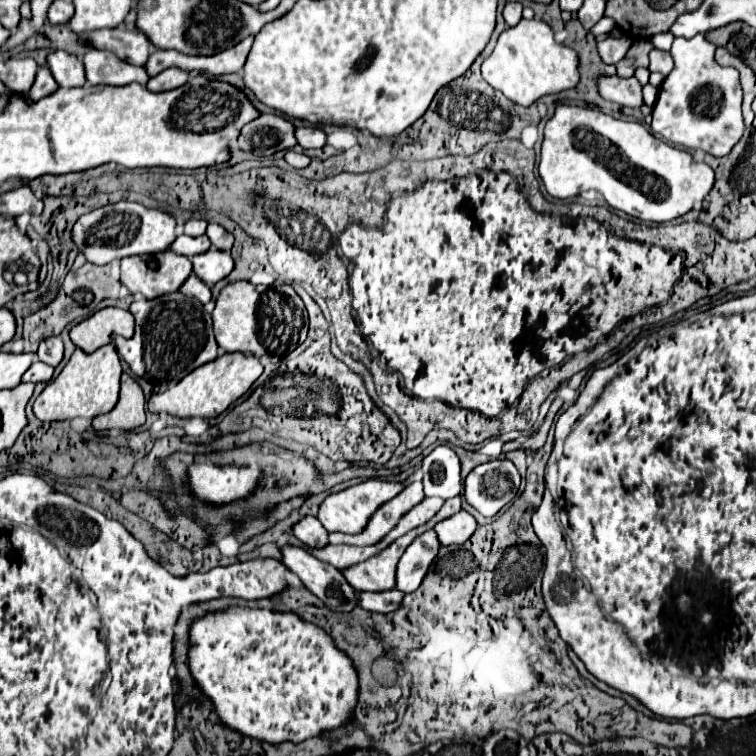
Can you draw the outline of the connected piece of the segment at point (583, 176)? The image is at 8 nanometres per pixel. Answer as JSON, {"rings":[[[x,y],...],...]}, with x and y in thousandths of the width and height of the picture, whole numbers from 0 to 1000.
{"rings":[[[738,140],[733,153],[722,161],[712,228],[725,257],[733,262],[749,265],[788,251],[810,275],[854,294],[886,294],[910,283],[931,267],[944,246],[944,225],[937,217],[921,214],[907,198],[892,196],[868,183],[852,164],[817,159],[794,146],[767,140]]]}

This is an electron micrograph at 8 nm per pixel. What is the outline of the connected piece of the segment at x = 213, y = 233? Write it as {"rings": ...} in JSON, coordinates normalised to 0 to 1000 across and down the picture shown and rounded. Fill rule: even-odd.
{"rings":[[[275,296],[275,304],[272,304],[272,312],[278,315],[278,320],[296,331],[296,333],[304,333],[307,323],[310,323],[310,312],[304,307],[299,307],[291,296]]]}

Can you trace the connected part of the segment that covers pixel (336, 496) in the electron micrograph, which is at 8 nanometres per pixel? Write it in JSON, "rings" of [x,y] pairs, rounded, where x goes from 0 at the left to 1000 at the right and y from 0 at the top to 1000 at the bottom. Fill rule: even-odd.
{"rings":[[[481,635],[476,640],[468,640],[452,651],[442,651],[437,653],[426,667],[423,667],[423,675],[421,675],[421,688],[426,690],[426,696],[434,701],[434,704],[460,704],[460,706],[471,706],[476,704],[487,685],[508,667],[513,664],[516,659],[521,659],[529,648],[534,646],[534,640],[529,638],[503,638],[503,635]]]}

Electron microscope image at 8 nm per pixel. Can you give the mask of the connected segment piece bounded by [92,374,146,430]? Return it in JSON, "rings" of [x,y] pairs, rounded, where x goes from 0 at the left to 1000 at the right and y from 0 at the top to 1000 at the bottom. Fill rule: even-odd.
{"rings":[[[169,495],[161,497],[161,516],[159,529],[148,545],[135,548],[132,553],[122,556],[127,569],[177,569],[193,558],[193,526],[183,505],[177,505]]]}

